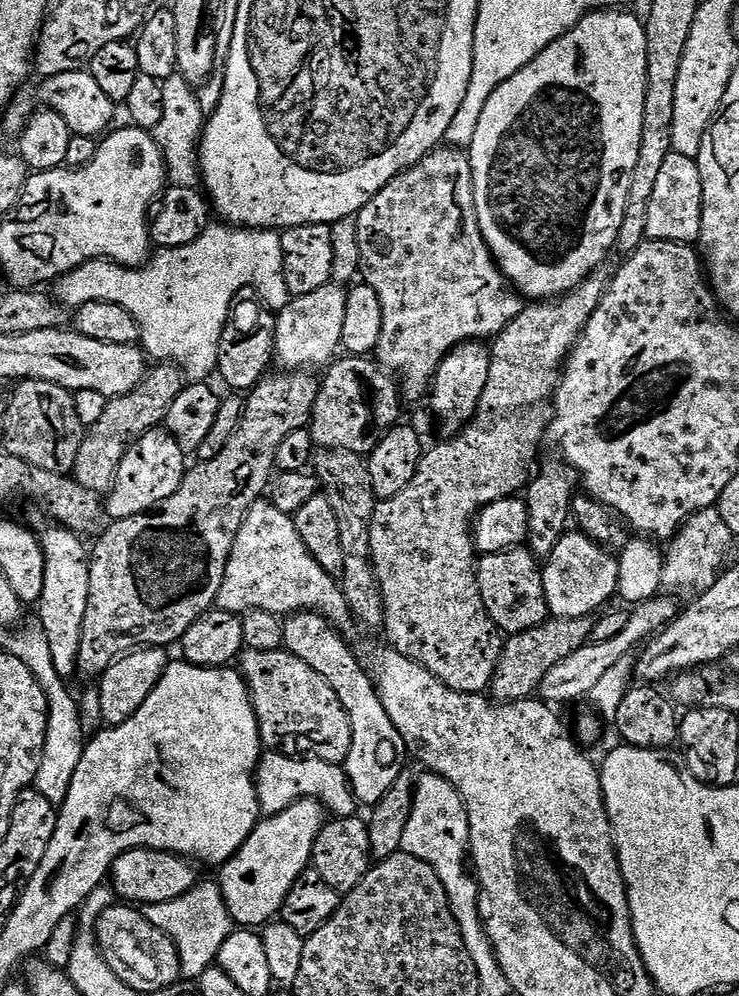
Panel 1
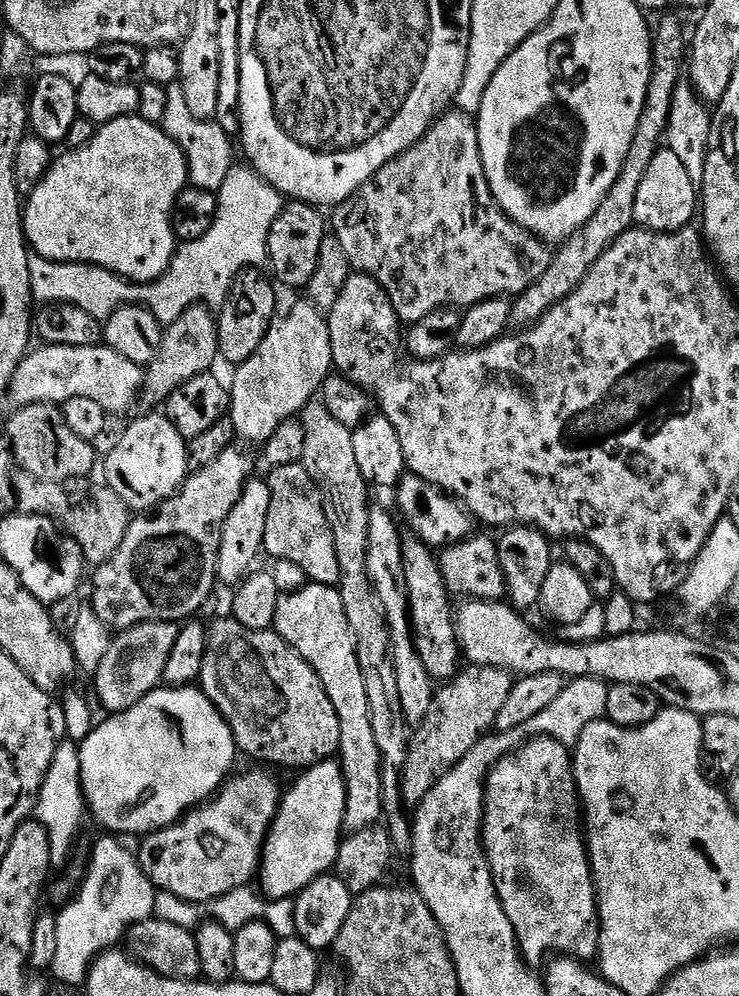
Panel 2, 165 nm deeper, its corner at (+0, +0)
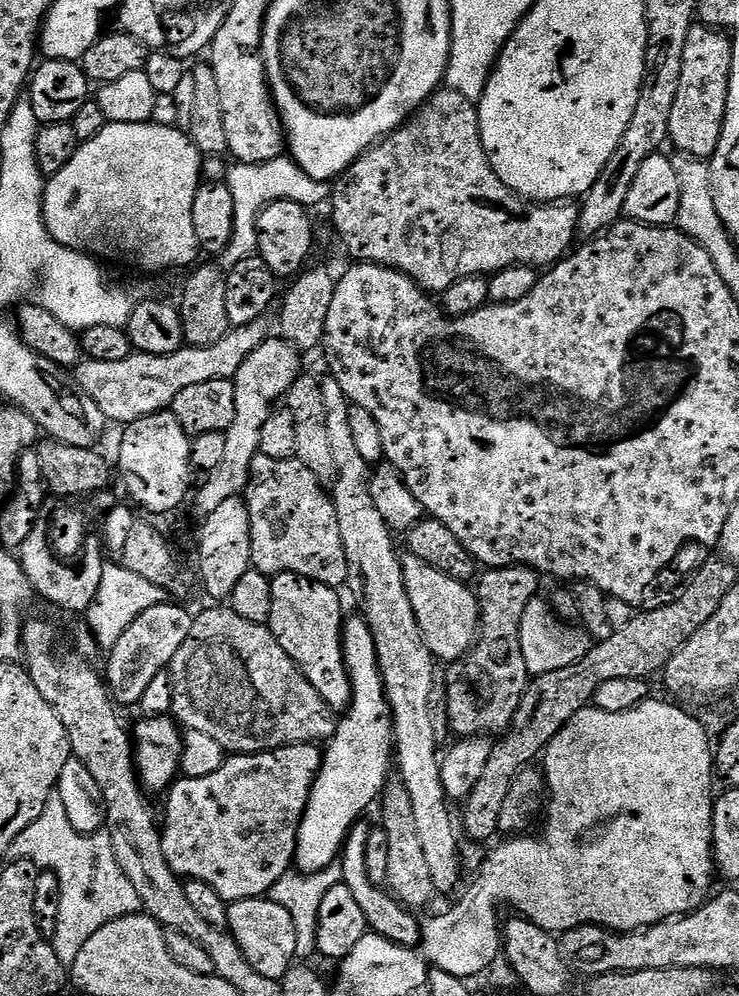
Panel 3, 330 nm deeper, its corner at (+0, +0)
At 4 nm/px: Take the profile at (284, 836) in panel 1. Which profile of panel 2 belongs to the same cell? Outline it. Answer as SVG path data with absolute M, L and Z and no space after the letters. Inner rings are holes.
M335 759L323 760L320 764L313 764L311 768L301 771L300 776L296 780L296 785L292 789L283 793L280 809L276 811L276 817L272 823L272 831L269 832L266 842L264 843L264 854L260 857L260 871L258 873L258 884L262 889L263 895L270 900L292 900L306 886L310 886L310 882L314 882L314 878L331 873L333 871L336 855L340 849L340 841L344 832L344 811L346 810L346 782L344 781L344 770L340 767Z

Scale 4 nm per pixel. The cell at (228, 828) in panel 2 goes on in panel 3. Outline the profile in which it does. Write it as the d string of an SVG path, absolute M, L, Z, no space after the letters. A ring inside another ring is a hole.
M288 744L285 748L276 748L273 752L254 752L251 754L232 754L224 761L224 765L214 774L206 774L206 778L180 778L167 789L168 813L162 816L162 827L160 837L162 838L162 854L166 854L166 862L174 874L184 880L197 880L206 882L206 886L214 886L218 894L229 902L234 900L245 900L255 896L267 897L272 891L274 882L282 878L293 867L296 859L296 839L298 838L298 826L302 822L302 814L308 805L310 790L316 775L320 769L322 752L315 744Z

